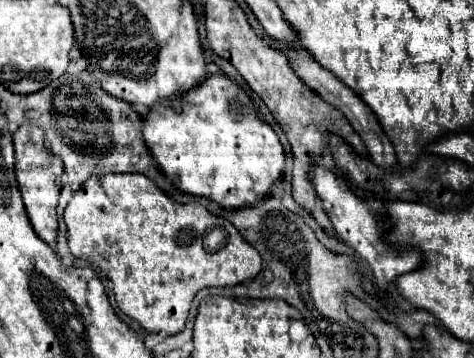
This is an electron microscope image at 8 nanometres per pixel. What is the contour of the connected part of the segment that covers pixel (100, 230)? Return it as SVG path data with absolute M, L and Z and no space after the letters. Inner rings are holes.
M124 173L124 175L102 175L102 177L90 177L80 191L70 199L70 203L64 209L64 221L68 227L68 247L72 251L74 257L84 259L88 263L92 263L94 267L98 267L112 283L114 283L114 295L116 295L116 303L120 307L120 311L124 315L128 315L130 319L134 319L136 323L140 323L146 331L150 333L166 333L166 335L176 335L184 329L184 323L188 319L188 311L192 305L194 295L204 289L204 287L230 287L230 285L238 285L246 279L252 279L260 273L260 253L248 243L244 241L244 237L238 233L238 229L226 221L224 217L218 215L210 215L210 211L206 207L202 207L200 203L176 203L172 201L168 195L164 195L148 177L144 175L134 175L134 173Z

